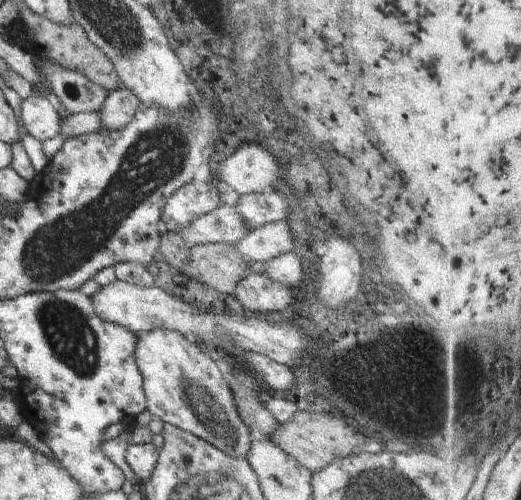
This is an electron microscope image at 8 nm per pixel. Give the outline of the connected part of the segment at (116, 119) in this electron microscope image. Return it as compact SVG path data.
M123 87L111 91L99 110L103 130L123 130L139 108L141 108L140 100L130 88Z

